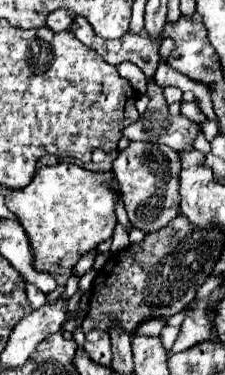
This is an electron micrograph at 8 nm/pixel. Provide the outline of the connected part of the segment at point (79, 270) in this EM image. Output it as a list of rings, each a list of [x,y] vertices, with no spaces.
[[[91,250],[80,258],[76,266],[72,269],[72,273],[79,279],[90,269],[92,269],[93,263],[97,255],[97,250]]]

